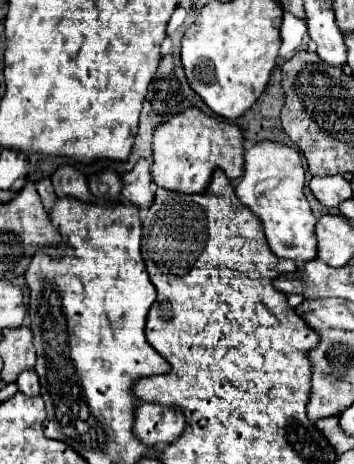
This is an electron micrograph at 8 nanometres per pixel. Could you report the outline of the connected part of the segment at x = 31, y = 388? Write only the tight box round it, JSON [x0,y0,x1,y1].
[18,370,40,396]

